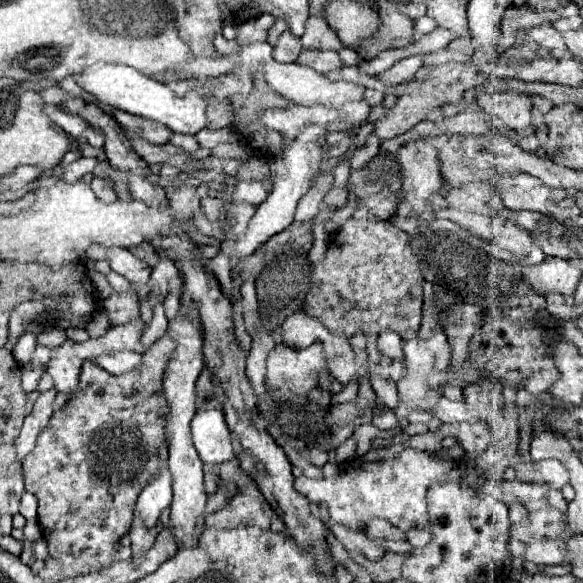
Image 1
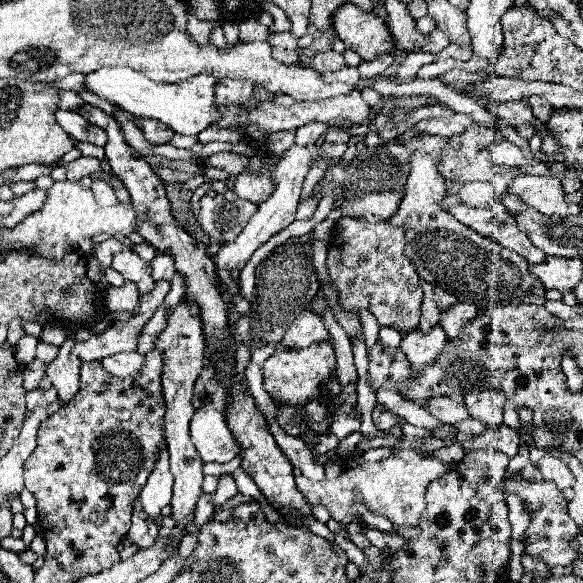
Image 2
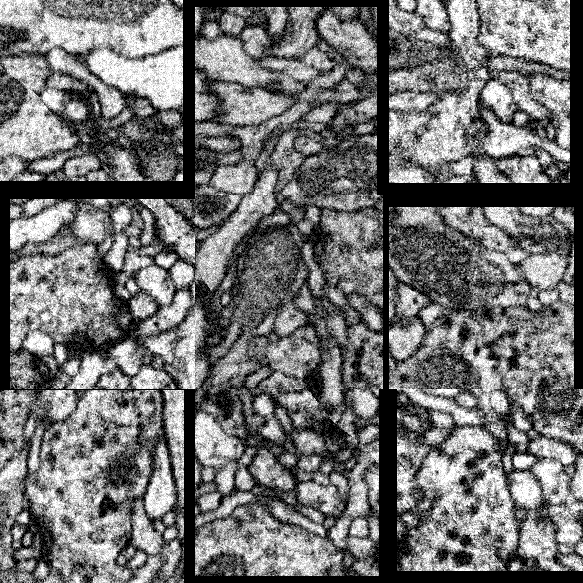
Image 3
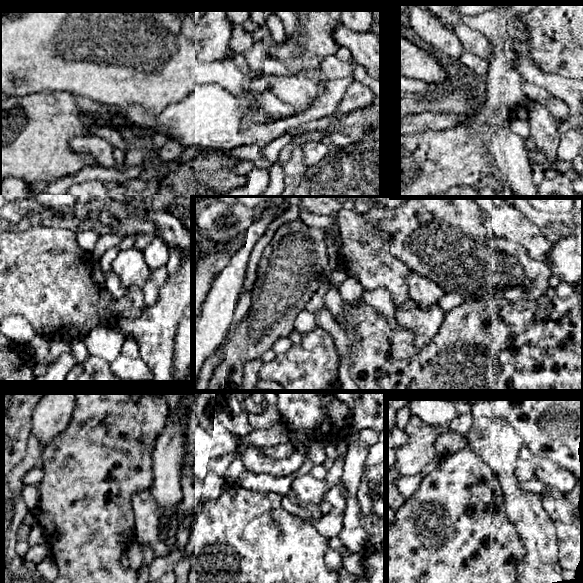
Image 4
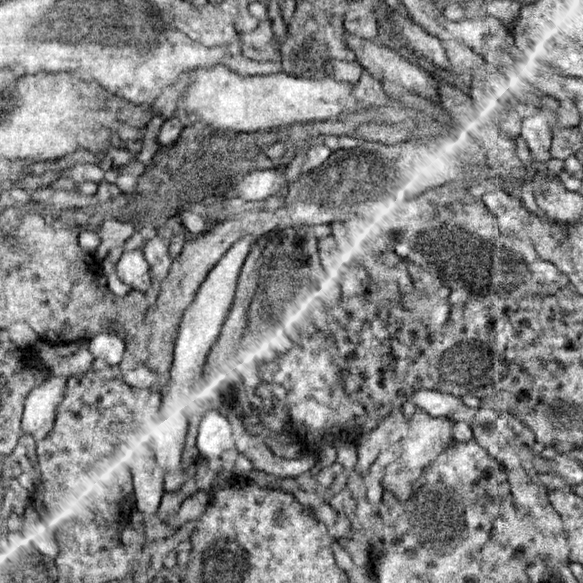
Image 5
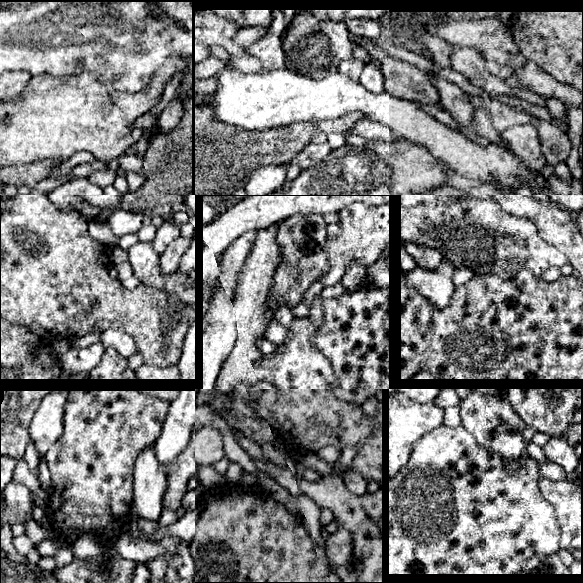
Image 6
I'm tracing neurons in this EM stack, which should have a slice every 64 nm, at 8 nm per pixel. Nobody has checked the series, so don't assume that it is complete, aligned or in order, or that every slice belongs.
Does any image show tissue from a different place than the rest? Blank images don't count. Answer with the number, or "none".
none

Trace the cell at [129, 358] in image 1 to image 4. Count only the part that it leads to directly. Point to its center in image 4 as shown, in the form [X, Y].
[134, 369]

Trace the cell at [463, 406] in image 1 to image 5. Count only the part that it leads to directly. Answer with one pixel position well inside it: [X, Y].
[437, 405]

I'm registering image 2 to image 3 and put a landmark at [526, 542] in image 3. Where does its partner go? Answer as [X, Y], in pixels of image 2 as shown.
[528, 565]

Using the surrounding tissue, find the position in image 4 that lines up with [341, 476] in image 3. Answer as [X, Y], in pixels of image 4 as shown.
[335, 468]

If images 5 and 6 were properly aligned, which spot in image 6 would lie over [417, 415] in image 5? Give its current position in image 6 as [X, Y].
[405, 401]

